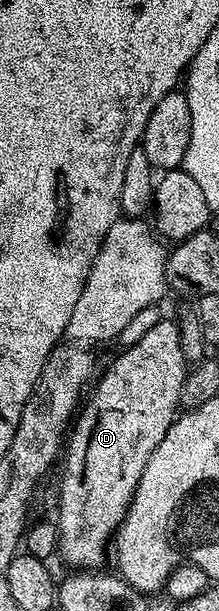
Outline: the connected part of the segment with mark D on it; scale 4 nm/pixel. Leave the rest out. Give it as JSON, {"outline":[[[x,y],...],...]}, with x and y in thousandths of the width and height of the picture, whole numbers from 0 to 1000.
{"outline":[[[767,519],[735,520],[721,532],[703,532],[703,538],[685,538],[685,545],[667,545],[667,552],[648,552],[648,558],[612,558],[612,565],[562,570],[543,578],[548,583],[516,591],[493,601],[493,609],[434,622],[429,632],[416,635],[411,645],[397,648],[393,658],[361,668],[356,678],[342,681],[338,691],[320,699],[320,710],[301,718],[301,730],[283,738],[283,758],[292,751],[292,773],[274,777],[274,825],[256,830],[256,845],[247,854],[256,858],[256,871],[274,881],[265,897],[269,913],[292,913],[329,931],[457,931],[475,921],[475,913],[498,913],[502,890],[516,887],[534,866],[548,863],[553,853],[575,846],[584,830],[603,823],[603,813],[630,797],[630,787],[648,781],[648,774],[685,748],[703,741],[703,735],[721,735],[721,728],[740,722],[740,715],[758,715],[758,709],[776,702],[776,696],[808,682],[813,668],[822,666],[822,645],[831,643],[831,630],[840,628],[840,615],[849,612],[849,592],[831,578],[831,558],[822,556],[826,530],[781,529]]]}

